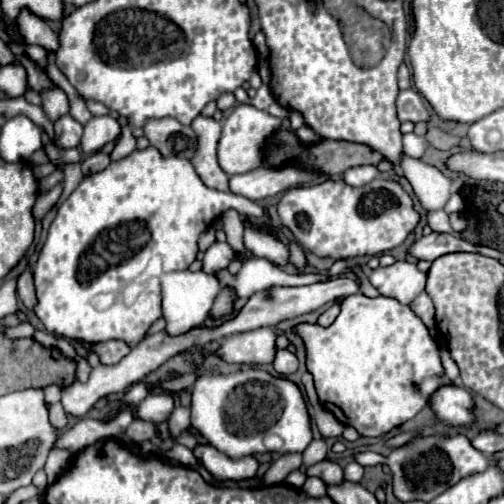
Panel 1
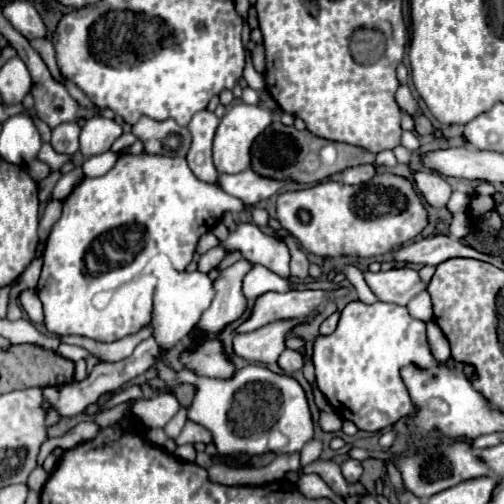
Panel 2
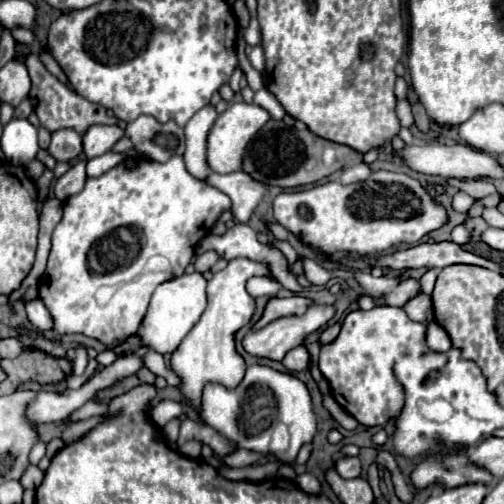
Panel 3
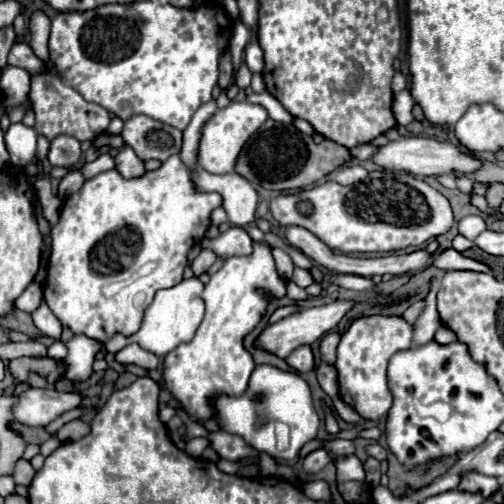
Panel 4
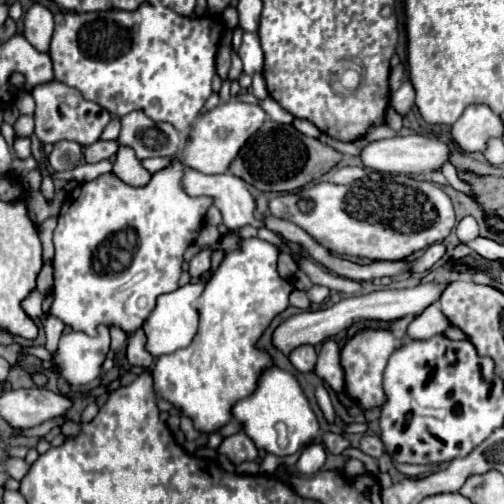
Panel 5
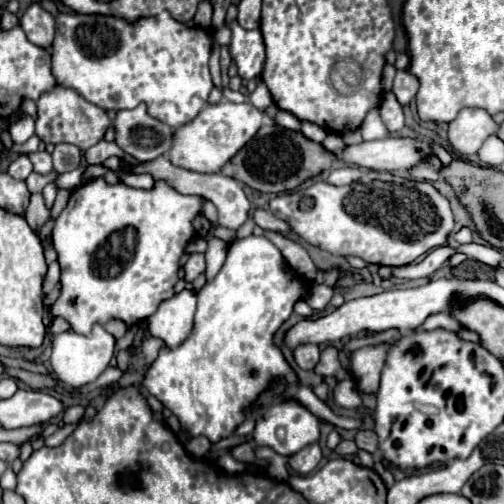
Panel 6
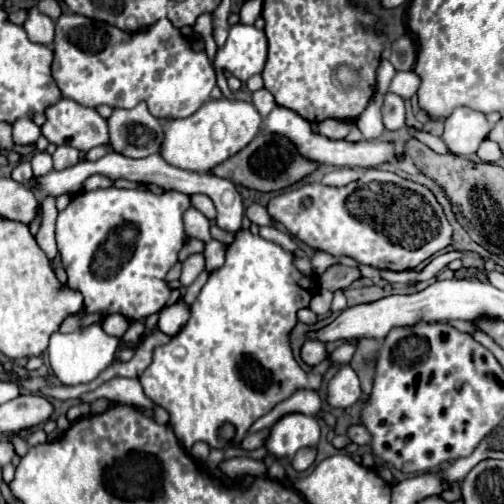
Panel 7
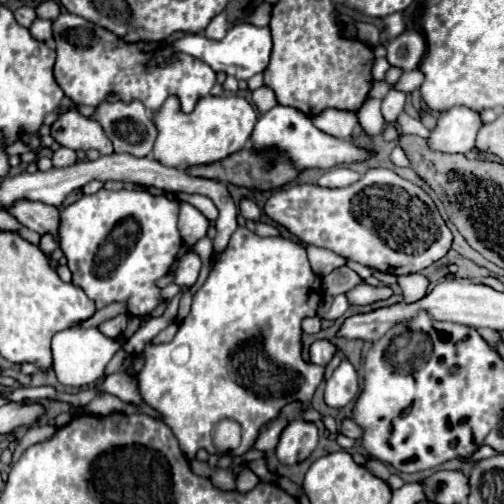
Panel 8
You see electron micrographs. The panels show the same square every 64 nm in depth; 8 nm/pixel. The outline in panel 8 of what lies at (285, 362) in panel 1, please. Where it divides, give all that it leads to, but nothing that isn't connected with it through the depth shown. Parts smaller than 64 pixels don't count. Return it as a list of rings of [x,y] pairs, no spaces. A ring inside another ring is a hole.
[[[316,340],[312,346],[310,346],[310,360],[314,364],[320,364],[320,366],[328,366],[328,362],[334,358],[336,354],[336,344],[330,342],[330,340]]]

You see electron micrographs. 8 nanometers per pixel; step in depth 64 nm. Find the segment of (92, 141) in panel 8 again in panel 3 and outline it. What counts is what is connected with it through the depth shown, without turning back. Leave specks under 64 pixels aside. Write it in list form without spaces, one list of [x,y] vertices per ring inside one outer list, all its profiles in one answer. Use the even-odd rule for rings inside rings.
[[[30,54],[24,60],[30,78],[32,78],[32,90],[30,90],[30,100],[34,104],[34,112],[40,120],[40,126],[46,128],[48,132],[56,132],[62,128],[72,128],[78,134],[84,134],[90,126],[94,124],[116,124],[118,119],[114,115],[108,115],[104,106],[92,104],[88,100],[84,100],[80,94],[76,94],[74,90],[70,90],[66,84],[62,84],[56,76],[52,76],[44,64],[38,60],[38,54]]]

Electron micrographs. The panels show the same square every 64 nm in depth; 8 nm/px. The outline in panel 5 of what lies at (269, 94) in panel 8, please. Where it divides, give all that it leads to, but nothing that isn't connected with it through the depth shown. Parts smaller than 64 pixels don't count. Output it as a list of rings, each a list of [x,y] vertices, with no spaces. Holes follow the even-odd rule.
[[[256,74],[256,76],[252,76],[252,78],[254,78],[252,94],[256,96],[256,100],[264,100],[264,98],[268,98],[268,90],[266,90],[266,82],[264,82],[262,74]]]

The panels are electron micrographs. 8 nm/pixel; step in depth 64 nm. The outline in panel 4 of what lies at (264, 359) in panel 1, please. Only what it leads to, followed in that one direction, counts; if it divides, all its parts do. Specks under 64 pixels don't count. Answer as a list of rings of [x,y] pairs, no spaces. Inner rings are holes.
[[[336,300],[332,304],[324,304],[324,306],[316,306],[316,308],[306,308],[306,310],[298,310],[294,314],[290,314],[288,318],[282,318],[276,324],[270,324],[262,336],[258,338],[256,346],[258,348],[266,348],[268,352],[286,358],[294,348],[302,346],[302,344],[314,344],[316,340],[320,340],[324,334],[336,330],[338,322],[354,308],[352,300]]]

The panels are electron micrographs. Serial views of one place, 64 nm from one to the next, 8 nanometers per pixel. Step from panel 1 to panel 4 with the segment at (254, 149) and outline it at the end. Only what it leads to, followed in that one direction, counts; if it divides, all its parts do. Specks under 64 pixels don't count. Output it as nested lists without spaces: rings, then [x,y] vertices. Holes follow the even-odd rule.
[[[230,102],[226,108],[216,110],[214,116],[202,126],[202,136],[200,136],[200,146],[198,146],[198,160],[196,164],[212,174],[228,174],[234,170],[236,158],[240,154],[240,148],[246,144],[248,136],[254,134],[264,120],[268,118],[268,112],[250,102]]]

